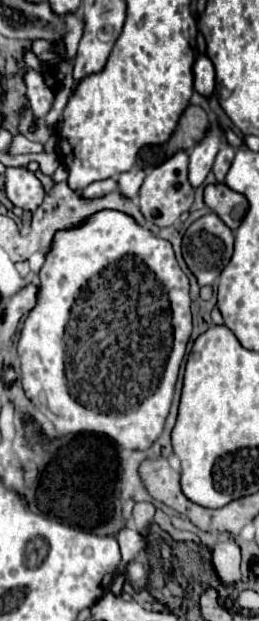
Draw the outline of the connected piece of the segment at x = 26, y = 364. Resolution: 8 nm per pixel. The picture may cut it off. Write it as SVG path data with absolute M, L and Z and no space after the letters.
M97 212L93 214L81 228L71 228L69 232L57 232L57 240L53 244L53 252L49 252L45 266L39 272L39 300L37 308L29 312L23 322L21 338L19 338L19 364L21 364L21 384L27 398L39 408L57 428L59 434L79 434L79 432L97 432L113 438L121 448L127 450L145 450L149 448L161 434L165 418L171 408L175 382L179 376L179 366L185 356L185 348L191 336L191 296L189 296L189 278L179 268L175 260L173 246L167 240L153 236L149 230L141 228L131 216L123 212Z

